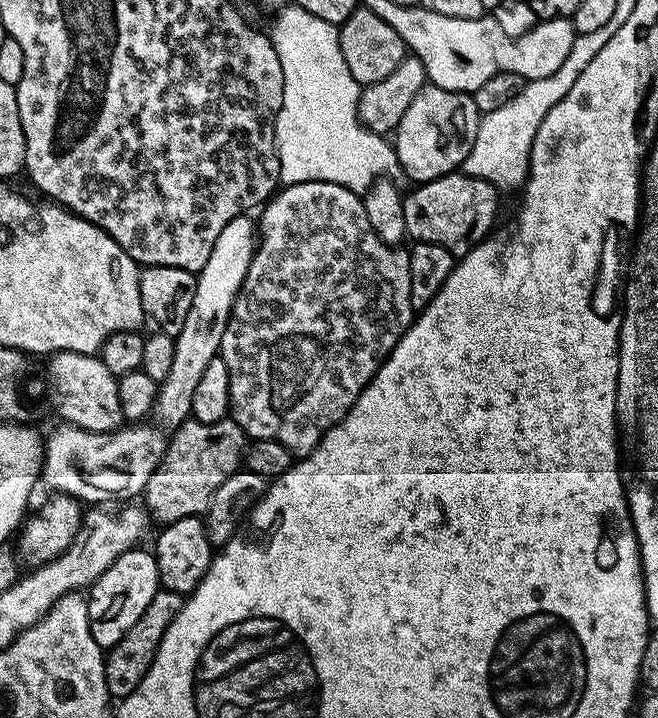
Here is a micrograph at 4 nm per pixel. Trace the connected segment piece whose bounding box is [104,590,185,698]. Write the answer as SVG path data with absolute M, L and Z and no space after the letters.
M167 590L156 592L150 606L146 606L146 610L142 610L142 618L138 618L138 622L134 622L134 626L130 626L130 630L126 630L126 634L113 648L107 649L104 657L104 673L109 697L123 698L134 694L134 690L138 690L138 686L146 678L146 674L158 654L158 648L162 646L162 640L168 627L174 622L174 618L178 618L184 602L185 597L179 592Z

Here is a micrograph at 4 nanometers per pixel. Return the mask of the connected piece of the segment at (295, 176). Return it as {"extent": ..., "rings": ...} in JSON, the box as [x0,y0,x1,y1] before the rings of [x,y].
{"extent":[270,6,397,182],"rings":[[[288,6],[279,13],[272,24],[270,39],[282,62],[282,106],[276,119],[276,153],[280,159],[280,179],[284,182],[301,180],[335,180],[352,182],[355,176],[384,176],[397,171],[396,150],[379,132],[372,132],[361,124],[356,111],[362,85],[354,82],[350,70],[346,70],[346,58],[342,58],[340,33],[337,25],[322,22],[306,10]]]}

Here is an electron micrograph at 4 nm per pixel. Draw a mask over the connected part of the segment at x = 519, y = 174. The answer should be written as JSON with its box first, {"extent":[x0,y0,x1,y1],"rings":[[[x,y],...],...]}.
{"extent":[462,12,621,190],"rings":[[[616,12],[599,30],[593,30],[591,34],[576,35],[574,46],[570,46],[570,54],[566,54],[562,66],[558,66],[554,74],[546,74],[546,78],[527,81],[524,89],[516,97],[510,98],[506,106],[483,113],[478,134],[474,138],[474,146],[470,146],[470,154],[466,154],[462,171],[467,176],[490,182],[498,190],[519,189],[528,178],[528,163],[534,134],[538,134],[542,118],[546,118],[546,114],[550,114],[550,110],[554,110],[554,106],[558,106],[558,102],[562,102],[562,98],[570,94],[570,89],[574,87],[574,82],[578,82],[582,70],[586,70],[586,66],[590,66],[590,61],[598,55],[598,50],[602,50],[602,46],[606,46],[606,42],[614,38],[621,19],[621,13]]]}

